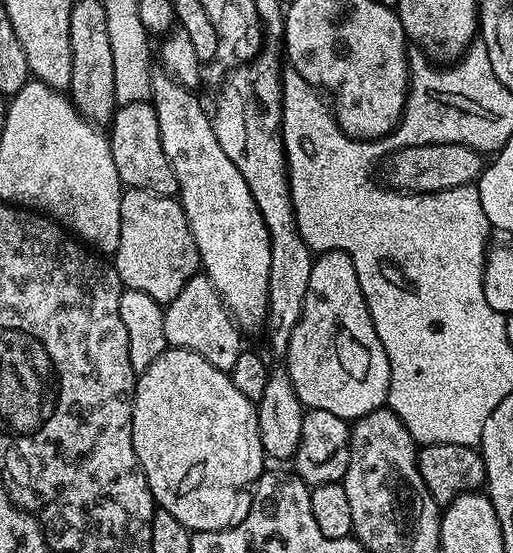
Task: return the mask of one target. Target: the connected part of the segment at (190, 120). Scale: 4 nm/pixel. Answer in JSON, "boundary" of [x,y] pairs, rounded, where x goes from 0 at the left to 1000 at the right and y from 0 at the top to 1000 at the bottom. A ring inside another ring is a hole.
{"boundary":[[[304,123],[296,130],[294,188],[308,210],[308,239],[316,246],[316,275],[324,275],[324,289],[331,304],[339,304],[339,318],[347,325],[347,363],[359,380],[363,398],[370,405],[370,420],[378,427],[378,441],[390,458],[390,477],[396,494],[417,514],[444,566],[460,579],[478,606],[517,595],[520,579],[520,523],[526,497],[526,427],[520,407],[513,401],[511,383],[487,354],[487,340],[480,340],[480,325],[472,325],[472,311],[456,304],[448,282],[433,275],[433,260],[425,260],[425,246],[417,246],[417,231],[407,201],[380,177],[376,165],[347,145],[339,145],[318,125]]]}

